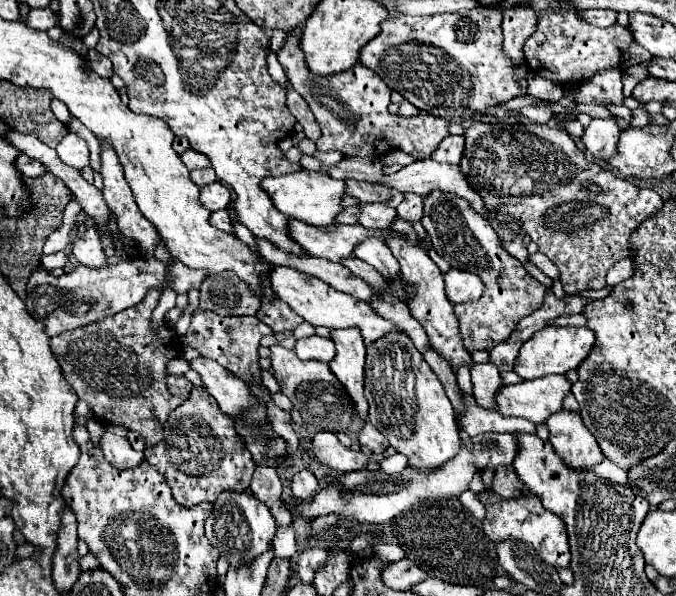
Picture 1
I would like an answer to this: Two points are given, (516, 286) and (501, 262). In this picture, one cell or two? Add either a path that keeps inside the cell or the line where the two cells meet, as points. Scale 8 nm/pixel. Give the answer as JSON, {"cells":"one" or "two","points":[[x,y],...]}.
{"cells":"one","points":[[510,272]]}

